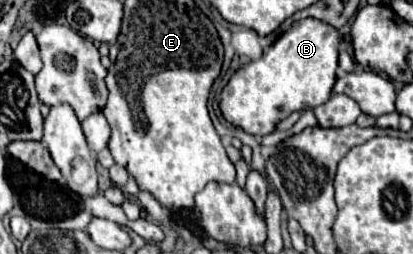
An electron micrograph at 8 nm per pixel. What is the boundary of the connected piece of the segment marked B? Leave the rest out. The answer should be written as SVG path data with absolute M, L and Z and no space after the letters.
M305 18L291 26L289 32L281 34L281 38L255 62L241 66L229 80L229 84L221 92L221 112L225 120L243 128L253 136L265 136L275 130L275 126L293 112L315 108L325 104L331 98L333 82L337 80L337 56L339 56L341 34L331 24L325 24L317 18Z

